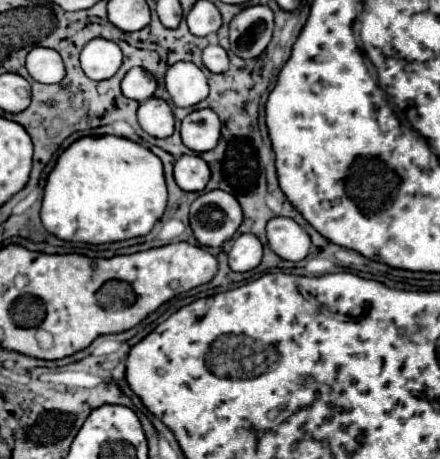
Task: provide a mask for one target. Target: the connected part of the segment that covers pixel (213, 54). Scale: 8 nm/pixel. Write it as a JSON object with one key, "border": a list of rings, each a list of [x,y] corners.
{"border":[[[209,44],[205,50],[203,50],[203,64],[205,68],[209,68],[211,72],[215,74],[223,74],[227,72],[229,68],[229,58],[227,58],[227,52],[219,46],[219,44]]]}

